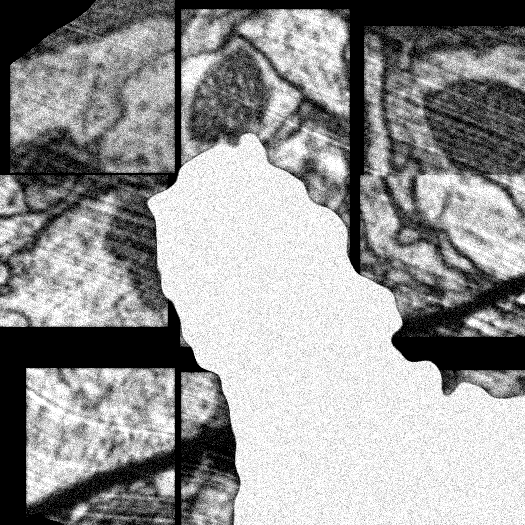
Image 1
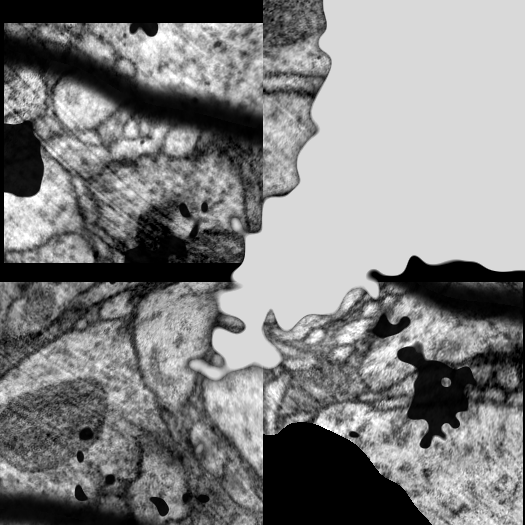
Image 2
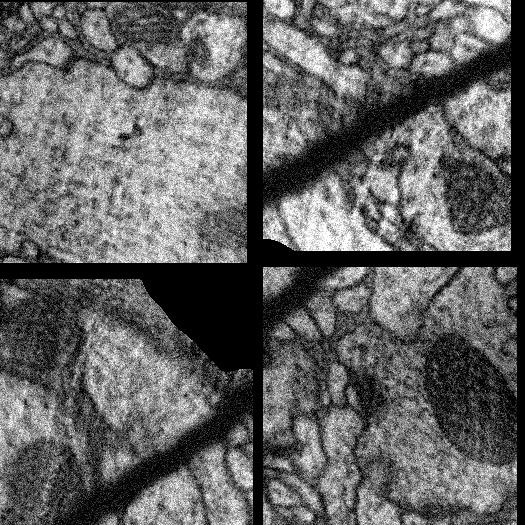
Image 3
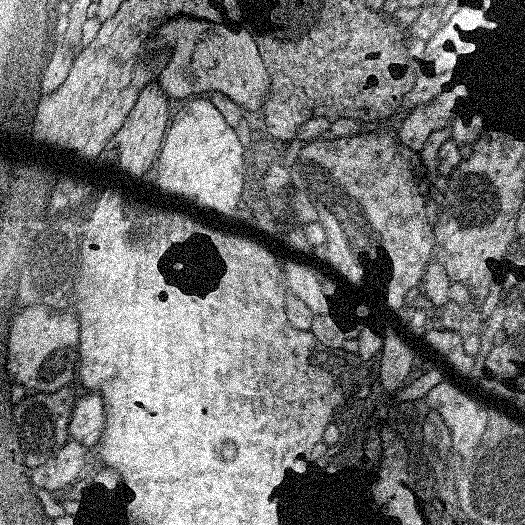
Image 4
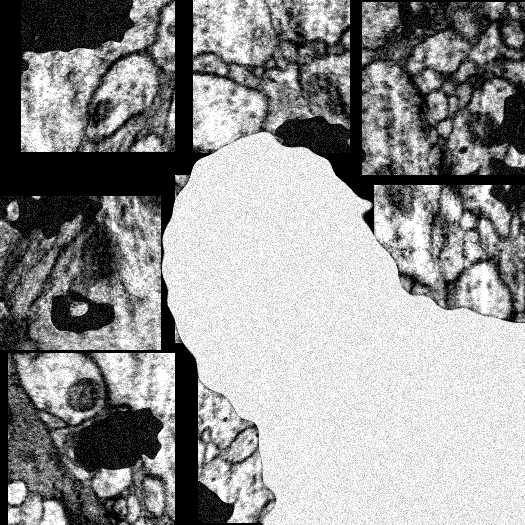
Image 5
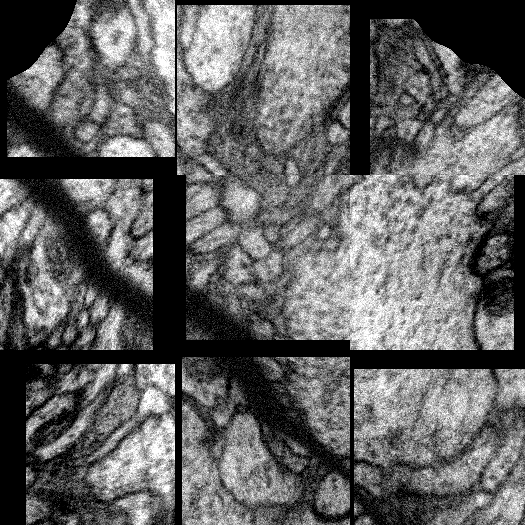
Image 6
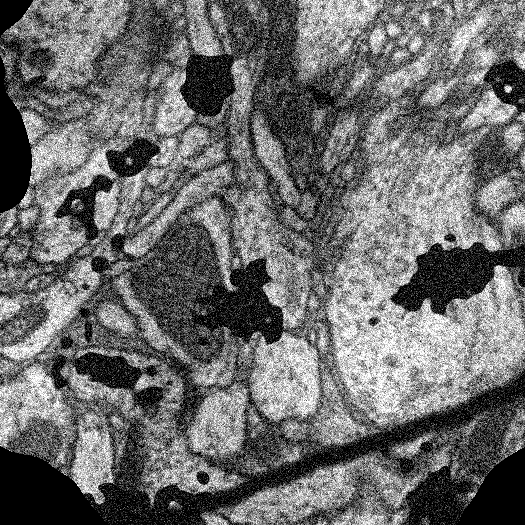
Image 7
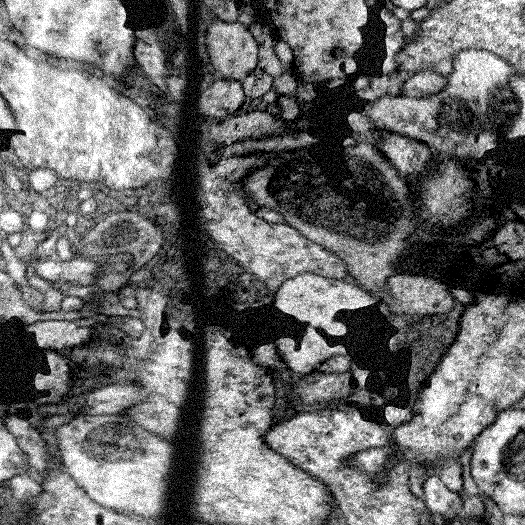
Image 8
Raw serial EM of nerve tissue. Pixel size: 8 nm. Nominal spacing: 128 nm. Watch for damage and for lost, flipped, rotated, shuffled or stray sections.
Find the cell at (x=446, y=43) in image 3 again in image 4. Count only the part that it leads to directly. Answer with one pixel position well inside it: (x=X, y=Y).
(x=332, y=331)

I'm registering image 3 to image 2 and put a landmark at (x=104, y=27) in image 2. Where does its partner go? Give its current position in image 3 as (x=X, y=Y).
(x=481, y=5)

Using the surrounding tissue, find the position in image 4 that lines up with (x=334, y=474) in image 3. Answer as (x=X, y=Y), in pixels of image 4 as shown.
(x=411, y=113)

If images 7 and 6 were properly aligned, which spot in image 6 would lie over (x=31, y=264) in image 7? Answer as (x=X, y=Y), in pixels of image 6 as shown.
(x=29, y=339)

